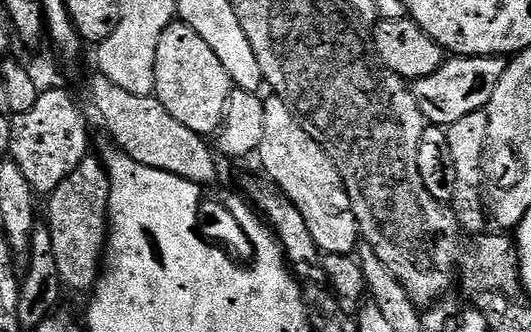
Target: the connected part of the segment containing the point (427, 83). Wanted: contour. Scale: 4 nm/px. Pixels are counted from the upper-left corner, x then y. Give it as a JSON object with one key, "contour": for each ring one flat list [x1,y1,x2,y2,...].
{"contour":[[501,56,446,57,439,72,431,72,431,76,423,76,418,82,412,83,415,104,419,104,419,112,423,112,426,123,448,128,455,124,455,120,463,120,463,116,471,116,471,112,488,107,491,96,495,96,495,88,499,88,499,80,503,80,506,65,506,59]]}

